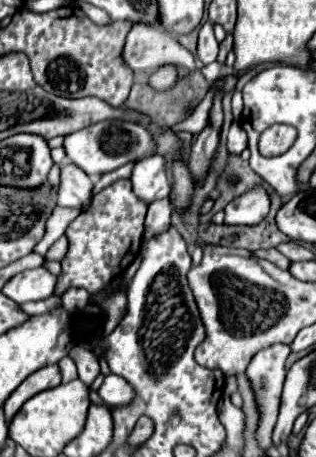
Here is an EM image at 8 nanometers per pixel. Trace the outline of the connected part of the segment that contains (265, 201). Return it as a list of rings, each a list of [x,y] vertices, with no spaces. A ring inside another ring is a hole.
[[[262,187],[252,189],[250,193],[230,201],[224,209],[226,225],[258,225],[270,209],[268,193]]]

